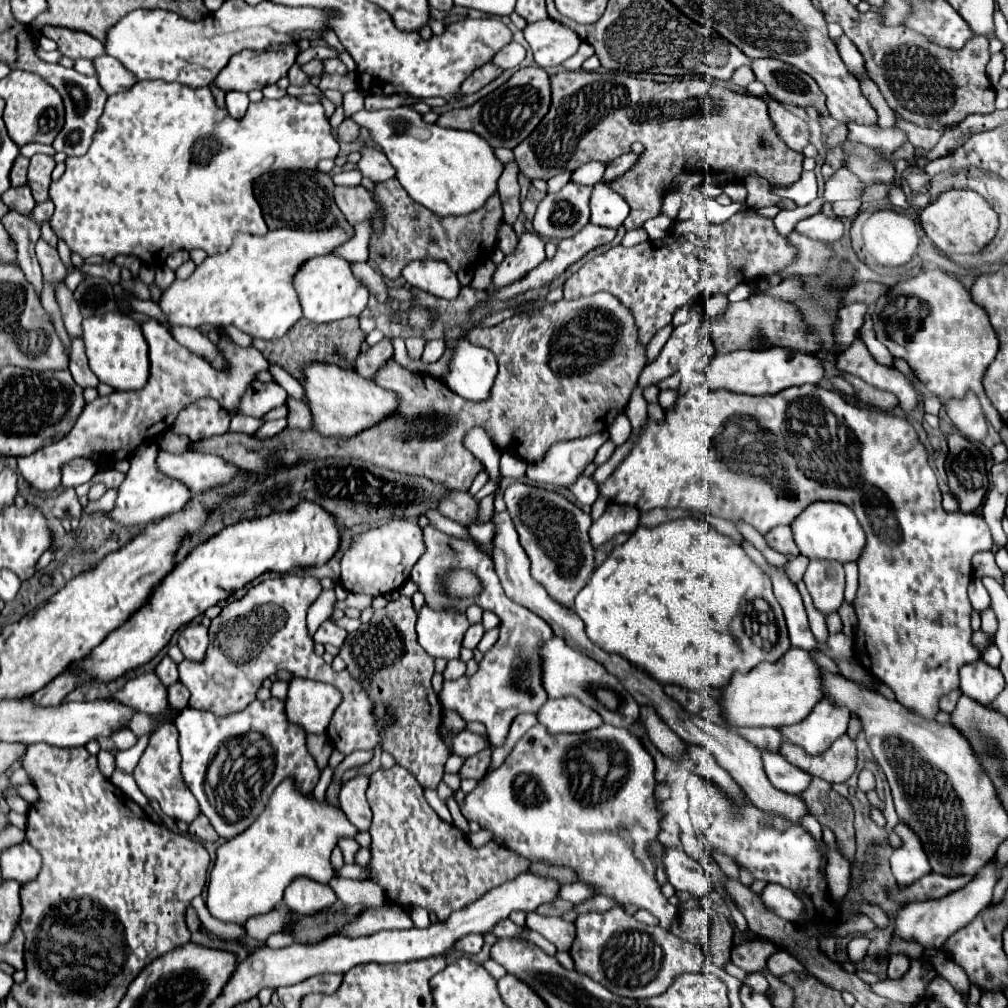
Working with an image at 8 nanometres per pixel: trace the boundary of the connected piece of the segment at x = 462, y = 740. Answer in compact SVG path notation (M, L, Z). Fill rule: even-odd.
M468 730L460 732L454 738L454 754L460 754L464 758L478 754L486 746L488 746L488 738L486 736L480 736L480 734L474 734L474 732L468 732Z

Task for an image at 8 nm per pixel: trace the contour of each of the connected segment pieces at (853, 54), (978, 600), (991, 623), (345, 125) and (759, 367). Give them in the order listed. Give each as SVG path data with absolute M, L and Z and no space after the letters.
M842 34L842 36L836 40L836 48L838 48L838 54L840 54L842 62L846 64L848 72L850 72L852 76L858 76L858 74L864 74L864 72L866 72L862 54L860 54L858 48L854 46L854 42L850 42L850 38L846 38L846 34Z
M974 578L974 580L972 580L968 594L970 594L970 602L972 602L972 608L974 608L974 610L982 612L984 608L988 608L988 606L990 606L988 590L982 586L982 582L980 582L978 578Z
M991 607L981 614L981 629L988 634L995 634L998 629L997 617Z
M344 118L344 120L342 120L342 124L338 126L338 138L340 138L340 140L344 140L344 142L352 142L352 140L356 140L358 130L360 130L360 126L358 126L354 120Z
M774 346L766 350L736 350L722 356L716 354L708 364L708 368L696 372L696 384L706 386L710 390L724 388L724 390L744 392L744 394L776 394L790 386L818 384L822 376L824 376L824 370L814 356Z

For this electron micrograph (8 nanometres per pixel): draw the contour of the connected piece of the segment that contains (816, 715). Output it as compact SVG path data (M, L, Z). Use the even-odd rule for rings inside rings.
M822 700L802 722L784 726L780 730L792 744L802 746L808 754L822 754L836 738L846 732L848 720L850 712L846 708L834 708Z

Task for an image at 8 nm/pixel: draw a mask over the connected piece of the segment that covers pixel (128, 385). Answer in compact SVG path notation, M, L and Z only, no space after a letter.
M126 314L92 316L82 322L82 338L86 344L90 370L98 376L100 382L112 386L114 390L138 390L146 386L150 376L150 360L148 344L138 322Z

